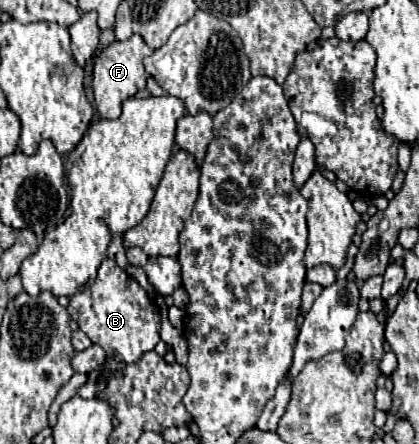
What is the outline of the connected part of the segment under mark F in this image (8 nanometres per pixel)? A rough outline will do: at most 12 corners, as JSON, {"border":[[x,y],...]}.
{"border":[[133,34],[95,62],[93,94],[101,118],[145,88],[143,58],[153,50]]}

